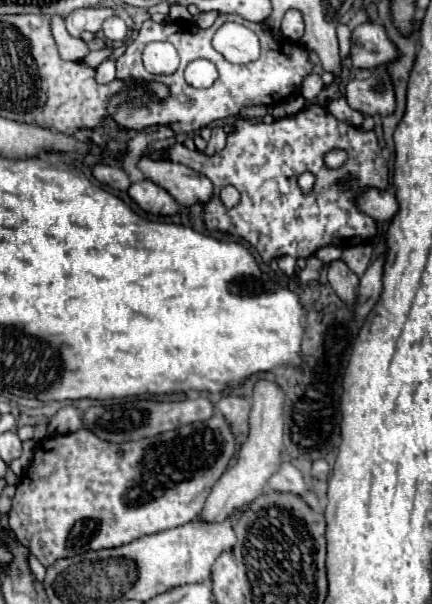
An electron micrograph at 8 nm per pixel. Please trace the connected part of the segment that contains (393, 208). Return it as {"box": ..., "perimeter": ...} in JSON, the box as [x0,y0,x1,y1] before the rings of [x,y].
{"box":[358,190,398,222],"perimeter":[[[368,190],[360,198],[358,208],[376,222],[390,222],[398,212],[398,202],[390,190]]]}

